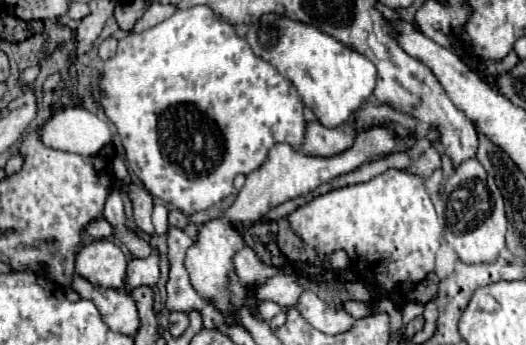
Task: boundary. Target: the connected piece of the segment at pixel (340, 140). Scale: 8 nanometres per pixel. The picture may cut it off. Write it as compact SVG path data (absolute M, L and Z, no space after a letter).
M312 122L306 126L306 138L304 138L304 146L302 152L306 156L320 156L320 158L332 158L338 156L340 152L346 152L348 148L352 148L354 144L354 136L346 136L342 130L334 128L324 128L318 122Z

